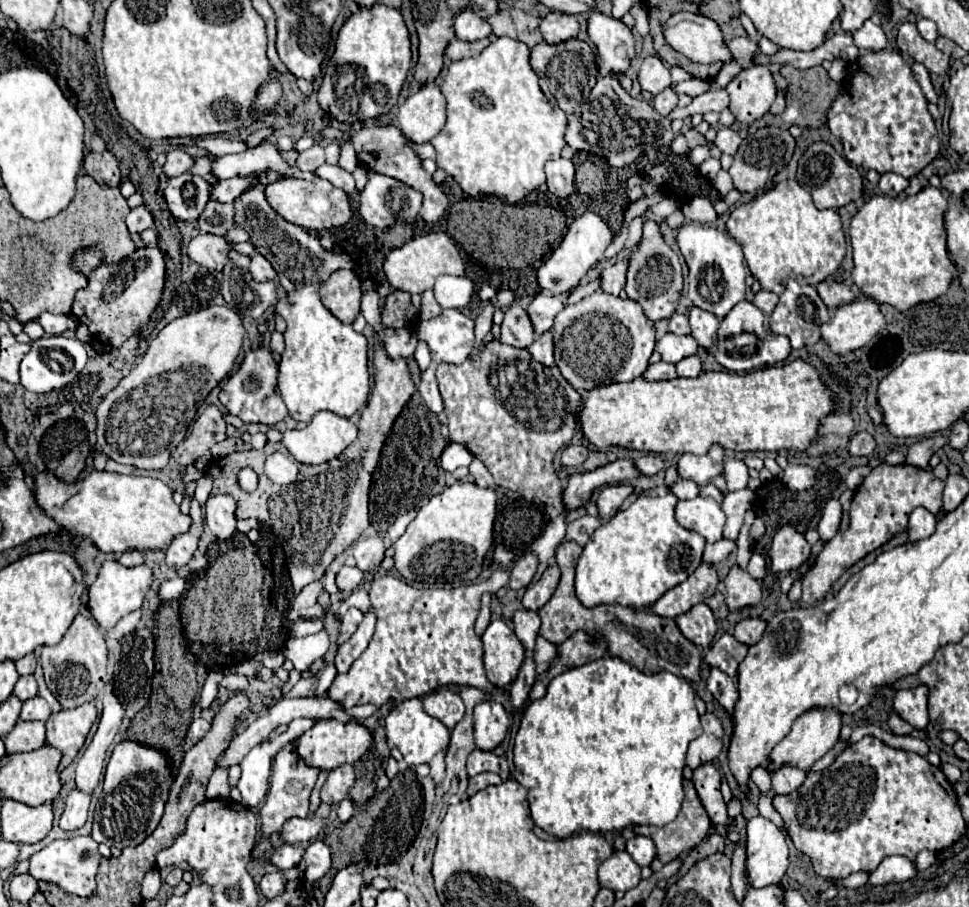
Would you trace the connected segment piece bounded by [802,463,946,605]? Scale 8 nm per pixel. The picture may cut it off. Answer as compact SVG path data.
M878 465L870 471L864 483L856 489L856 495L850 503L850 523L848 529L838 533L832 541L824 545L814 567L802 579L802 601L812 605L820 601L834 585L834 581L844 573L844 569L858 563L864 555L876 551L888 543L898 531L906 529L908 515L916 507L926 507L930 513L938 515L942 511L942 493L944 481L936 479L930 471L912 467L912 465Z

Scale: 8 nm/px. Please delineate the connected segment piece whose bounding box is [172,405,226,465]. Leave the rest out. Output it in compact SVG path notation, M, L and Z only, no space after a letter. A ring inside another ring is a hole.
M208 405L194 423L188 439L184 439L172 453L180 465L192 465L200 457L210 457L210 447L226 439L226 423L218 407Z

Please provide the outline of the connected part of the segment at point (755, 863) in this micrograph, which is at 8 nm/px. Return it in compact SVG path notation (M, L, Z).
M754 817L746 825L746 875L752 887L778 885L788 867L786 835L768 819Z

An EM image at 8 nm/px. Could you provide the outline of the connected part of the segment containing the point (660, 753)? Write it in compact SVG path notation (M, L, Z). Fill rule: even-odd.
M602 657L592 663L586 663L582 667L572 667L558 677L554 677L548 685L548 691L542 699L532 701L522 717L516 743L514 743L514 779L528 791L528 805L532 813L532 821L536 827L550 835L558 837L568 837L578 831L594 831L594 833L604 833L604 831L614 831L614 829L624 829L630 825L666 825L674 821L674 817L680 813L684 791L682 791L682 769L686 765L686 751L690 741L694 741L702 733L700 727L700 717L696 711L696 693L690 687L690 683L678 675L672 675L668 671L654 673L654 675L644 675L642 671L634 669L630 663L622 661L620 657Z

